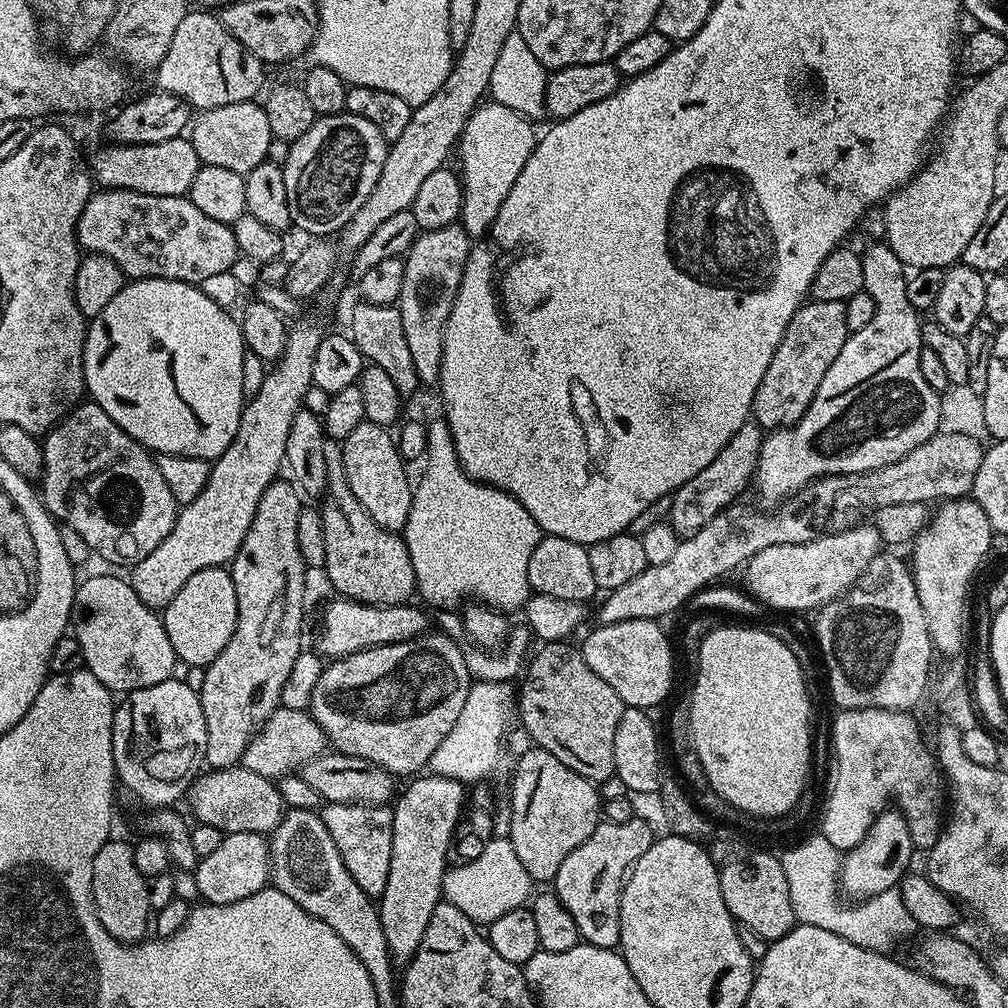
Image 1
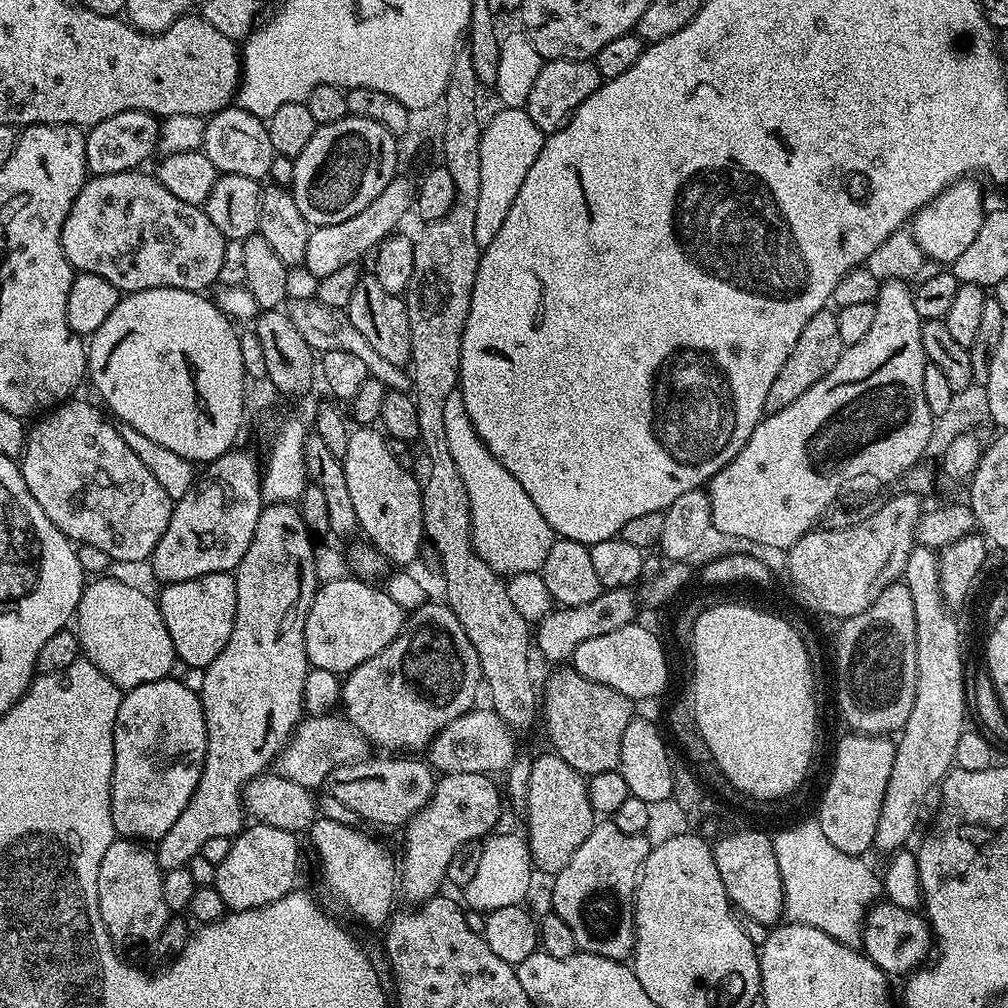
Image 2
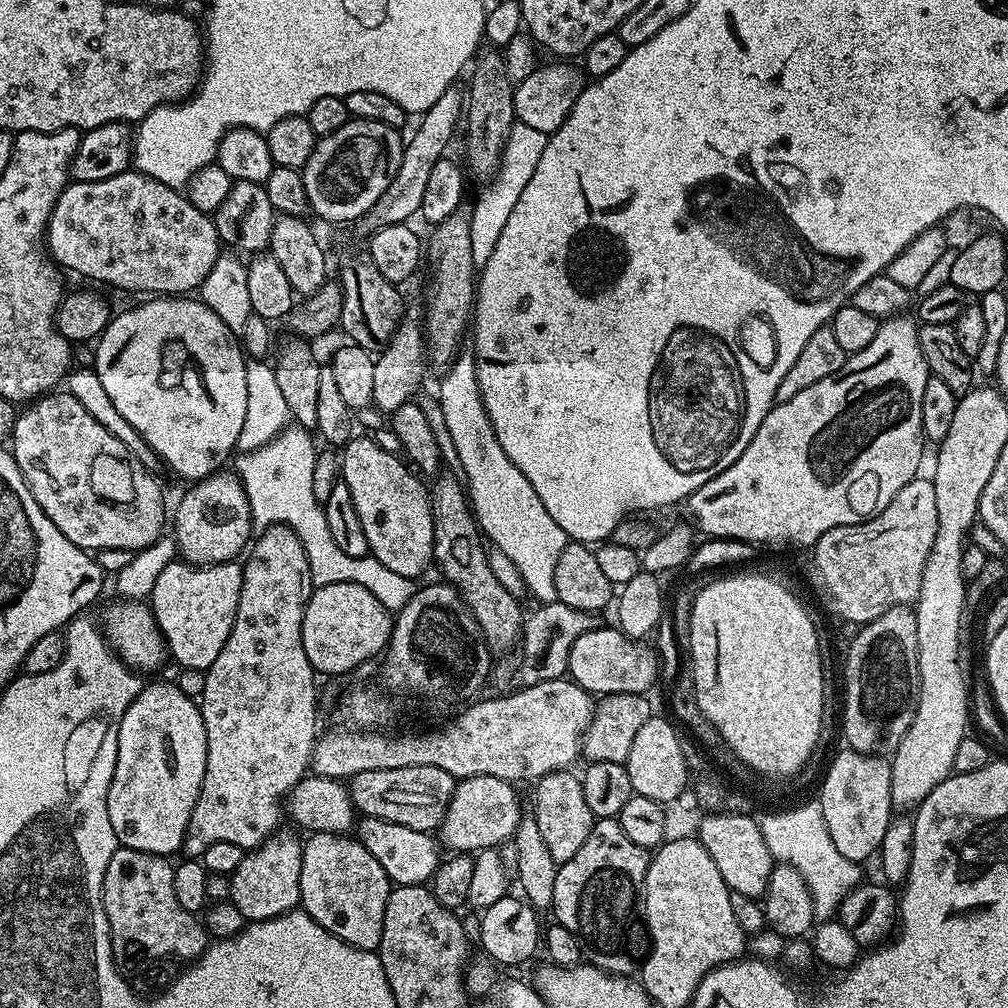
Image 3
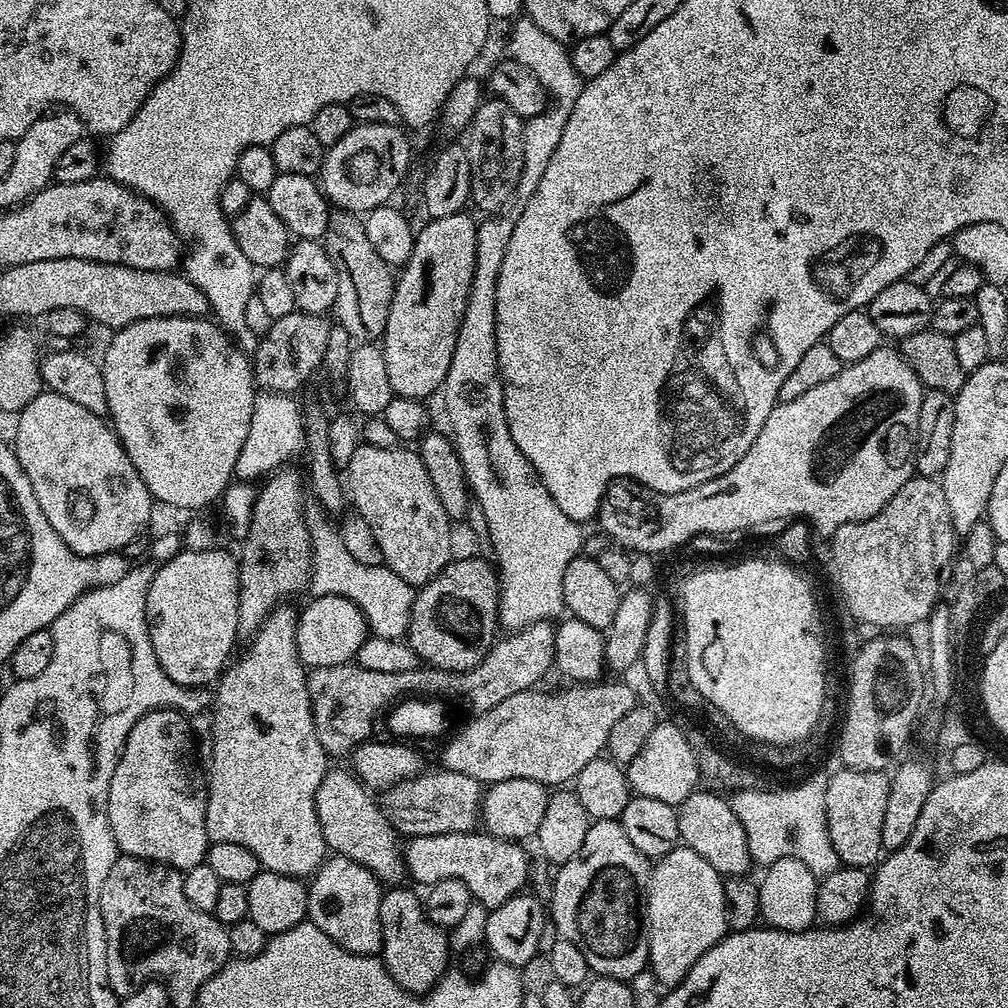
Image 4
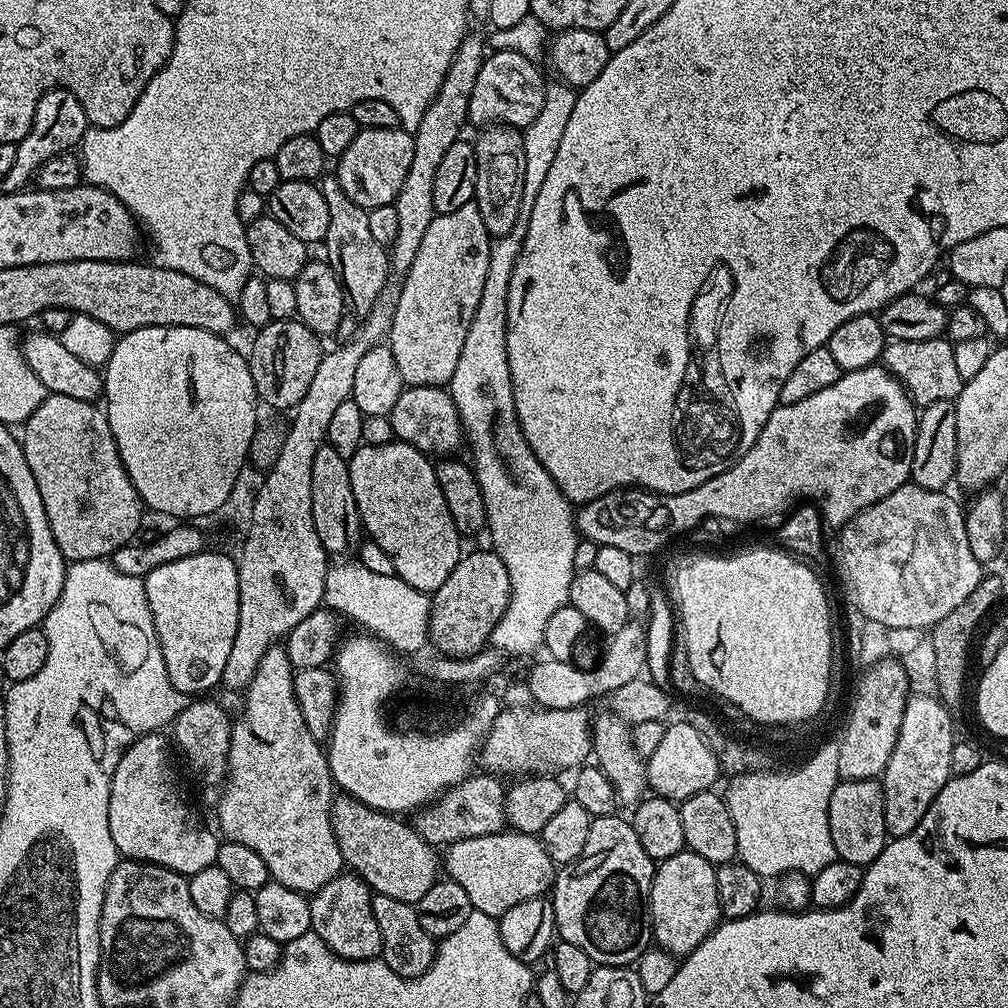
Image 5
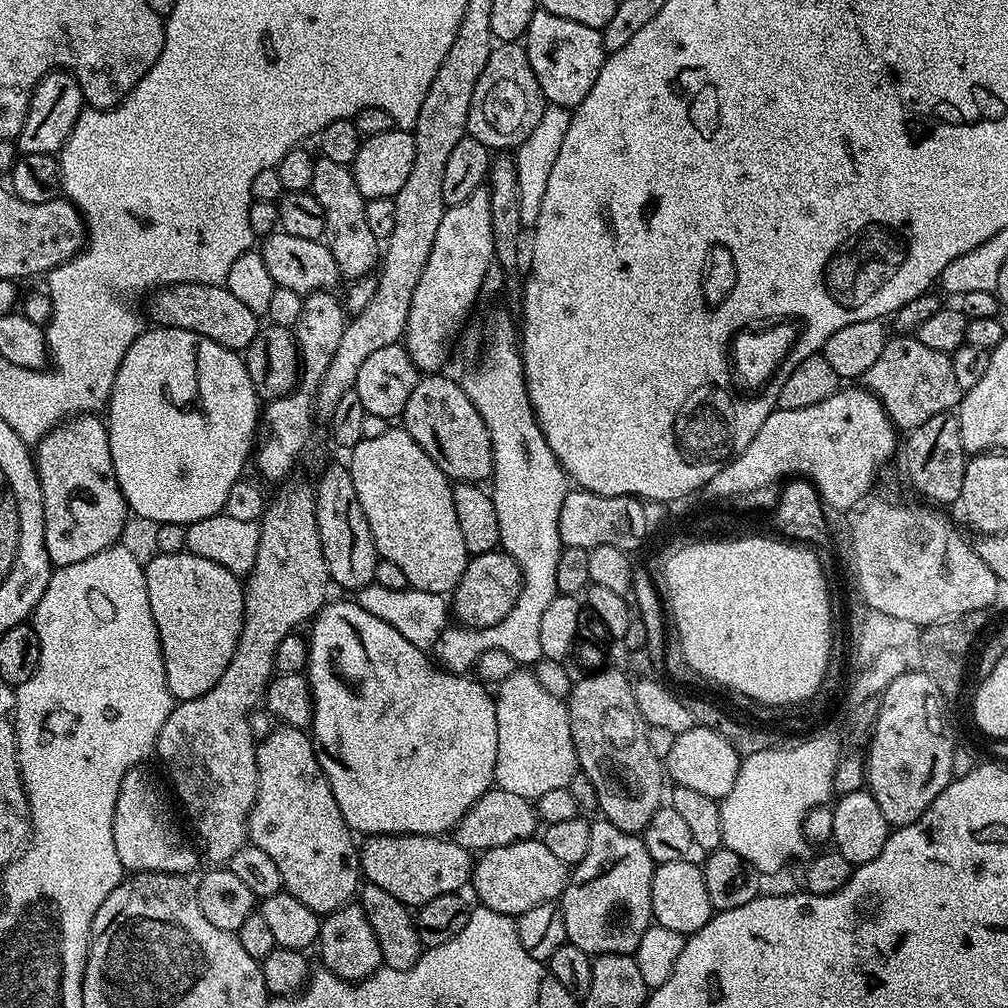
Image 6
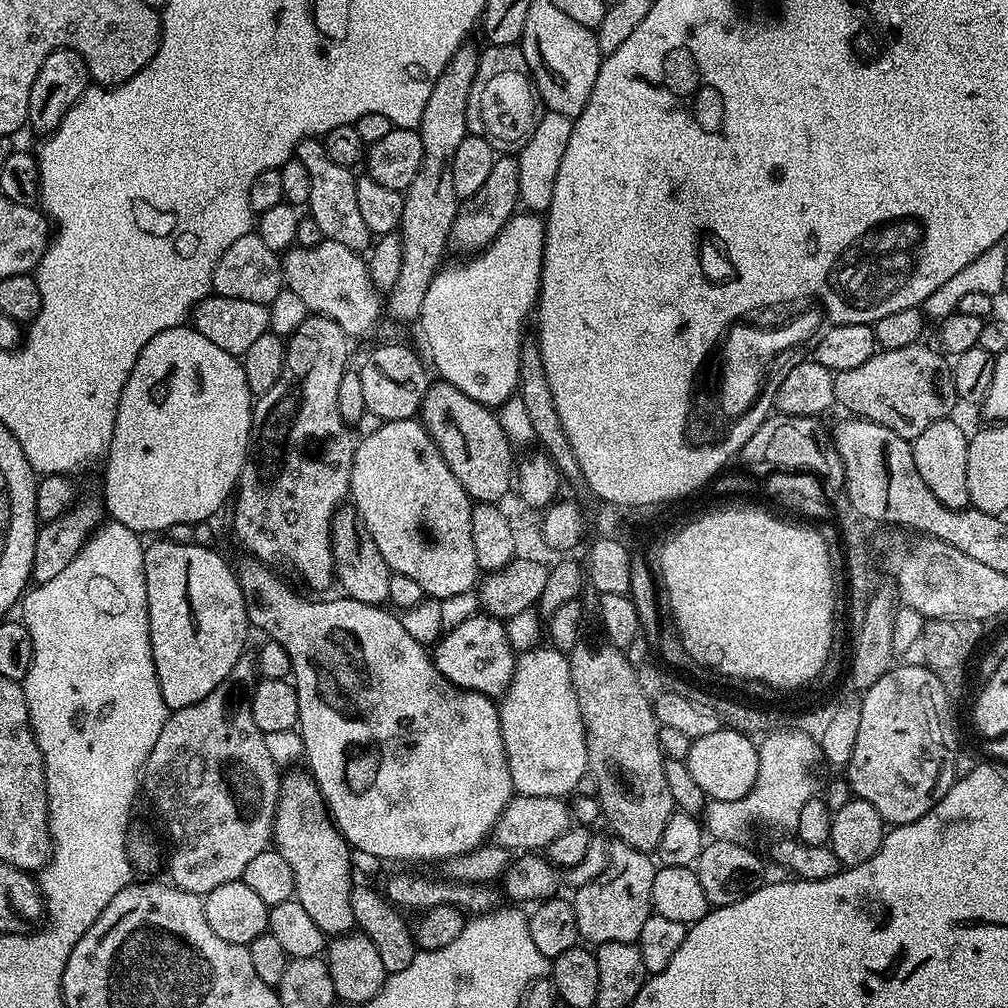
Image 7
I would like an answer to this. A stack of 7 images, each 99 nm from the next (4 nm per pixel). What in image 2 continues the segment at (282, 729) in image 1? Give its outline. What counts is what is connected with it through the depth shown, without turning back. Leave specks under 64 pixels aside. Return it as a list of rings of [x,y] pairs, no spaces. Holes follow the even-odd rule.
[[[309,715],[301,719],[296,729],[292,731],[292,735],[288,737],[288,745],[274,761],[274,772],[282,778],[290,778],[290,782],[298,782],[298,786],[316,790],[327,781],[330,773],[338,766],[363,760],[369,755],[368,751],[370,745],[363,734],[339,715]]]

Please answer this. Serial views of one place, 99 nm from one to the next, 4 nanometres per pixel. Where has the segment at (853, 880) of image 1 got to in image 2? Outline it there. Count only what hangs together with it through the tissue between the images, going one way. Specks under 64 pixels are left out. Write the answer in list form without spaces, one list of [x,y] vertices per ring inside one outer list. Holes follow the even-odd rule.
[[[921,546],[913,547],[910,558],[906,558],[904,575],[902,582],[910,590],[910,598],[914,598],[914,622],[916,623],[916,697],[914,698],[914,710],[910,710],[910,718],[906,718],[904,727],[898,733],[898,739],[895,741],[896,753],[894,754],[894,766],[890,766],[890,778],[886,782],[886,794],[882,798],[882,810],[878,814],[878,826],[874,830],[872,843],[875,851],[891,854],[897,850],[903,849],[904,844],[912,836],[912,831],[916,828],[916,823],[920,820],[920,807],[924,804],[924,796],[933,795],[934,789],[948,775],[954,764],[954,749],[958,747],[958,738],[966,731],[964,724],[964,696],[966,700],[966,688],[964,692],[964,648],[960,645],[960,628],[956,625],[956,620],[951,616],[949,605],[944,602],[944,595],[940,592],[940,557],[931,548]]]

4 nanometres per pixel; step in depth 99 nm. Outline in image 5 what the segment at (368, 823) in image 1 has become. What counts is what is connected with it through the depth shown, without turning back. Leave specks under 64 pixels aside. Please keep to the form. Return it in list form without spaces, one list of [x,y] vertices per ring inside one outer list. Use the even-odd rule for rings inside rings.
[[[341,874],[336,876],[326,886],[311,893],[310,922],[312,931],[330,946],[332,952],[337,952],[347,960],[374,960],[382,950],[382,934],[378,930],[378,922],[372,913],[373,891],[361,876]]]

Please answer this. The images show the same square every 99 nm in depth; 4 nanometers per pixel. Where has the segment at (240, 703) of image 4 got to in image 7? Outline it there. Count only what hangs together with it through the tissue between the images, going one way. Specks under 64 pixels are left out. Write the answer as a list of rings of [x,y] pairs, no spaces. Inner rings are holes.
[[[307,771],[292,772],[280,782],[280,805],[276,807],[276,821],[272,827],[275,851],[290,862],[290,870],[294,870],[295,899],[310,913],[310,919],[322,930],[325,937],[343,936],[356,928],[354,910],[350,910],[350,894],[354,877],[352,877],[353,849],[344,840],[344,835],[336,829],[330,819],[328,806],[320,787]]]

